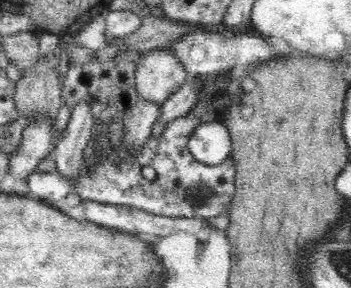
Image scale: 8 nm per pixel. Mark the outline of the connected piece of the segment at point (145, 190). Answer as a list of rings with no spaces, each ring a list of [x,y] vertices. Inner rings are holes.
[[[183,115],[166,125],[159,138],[149,137],[147,143],[139,149],[135,157],[127,157],[127,161],[104,161],[101,153],[97,153],[95,164],[87,168],[81,163],[79,177],[63,177],[58,171],[31,173],[27,177],[25,196],[44,201],[52,205],[69,194],[77,194],[80,199],[96,201],[109,205],[128,205],[155,215],[173,218],[210,218],[222,213],[229,213],[235,192],[235,162],[232,157],[219,165],[199,163],[189,151],[188,141],[200,120],[196,116]],[[143,167],[153,167],[156,177],[148,181],[143,176]]]

